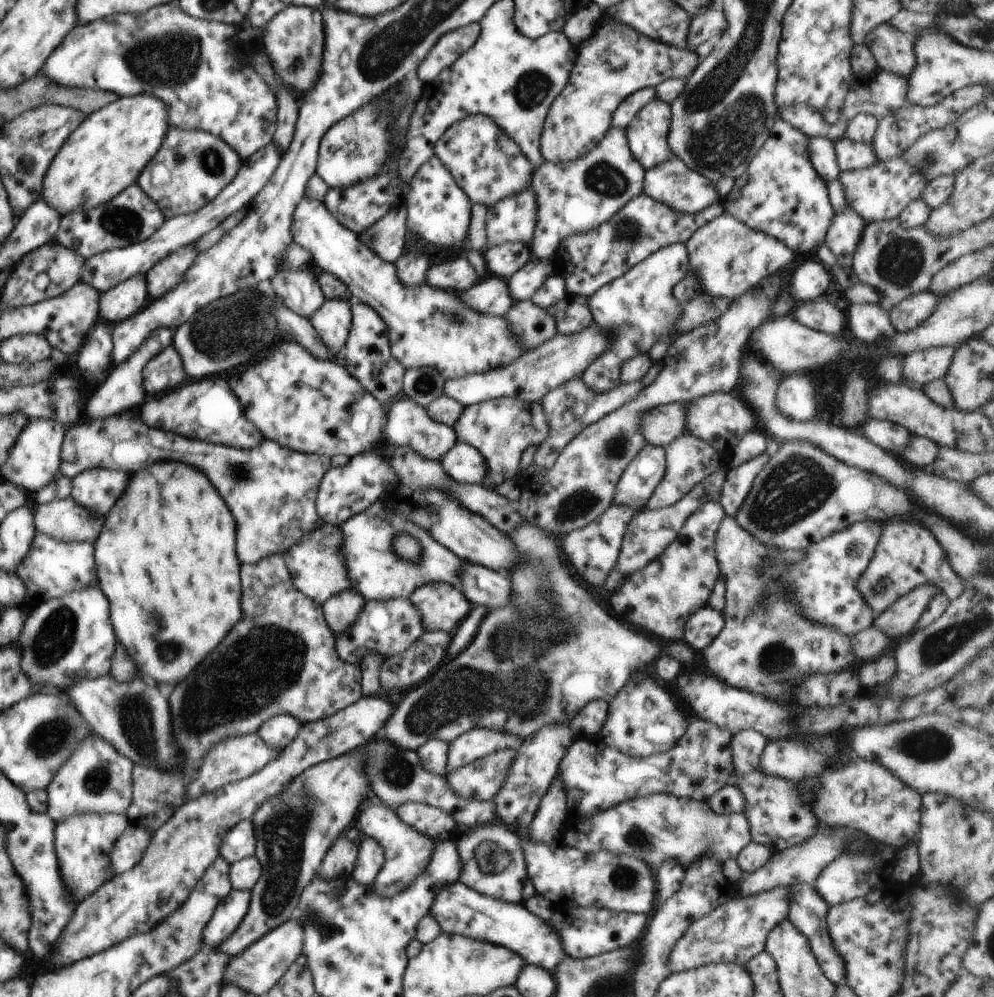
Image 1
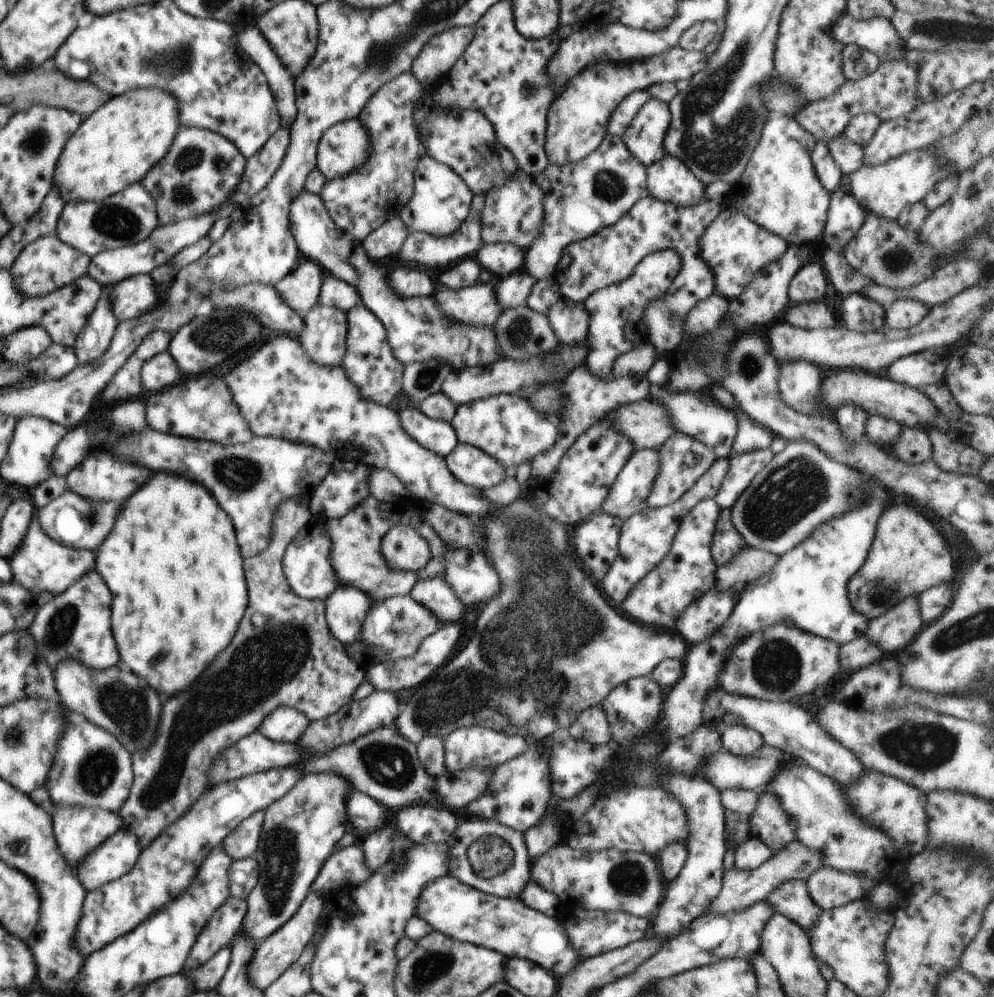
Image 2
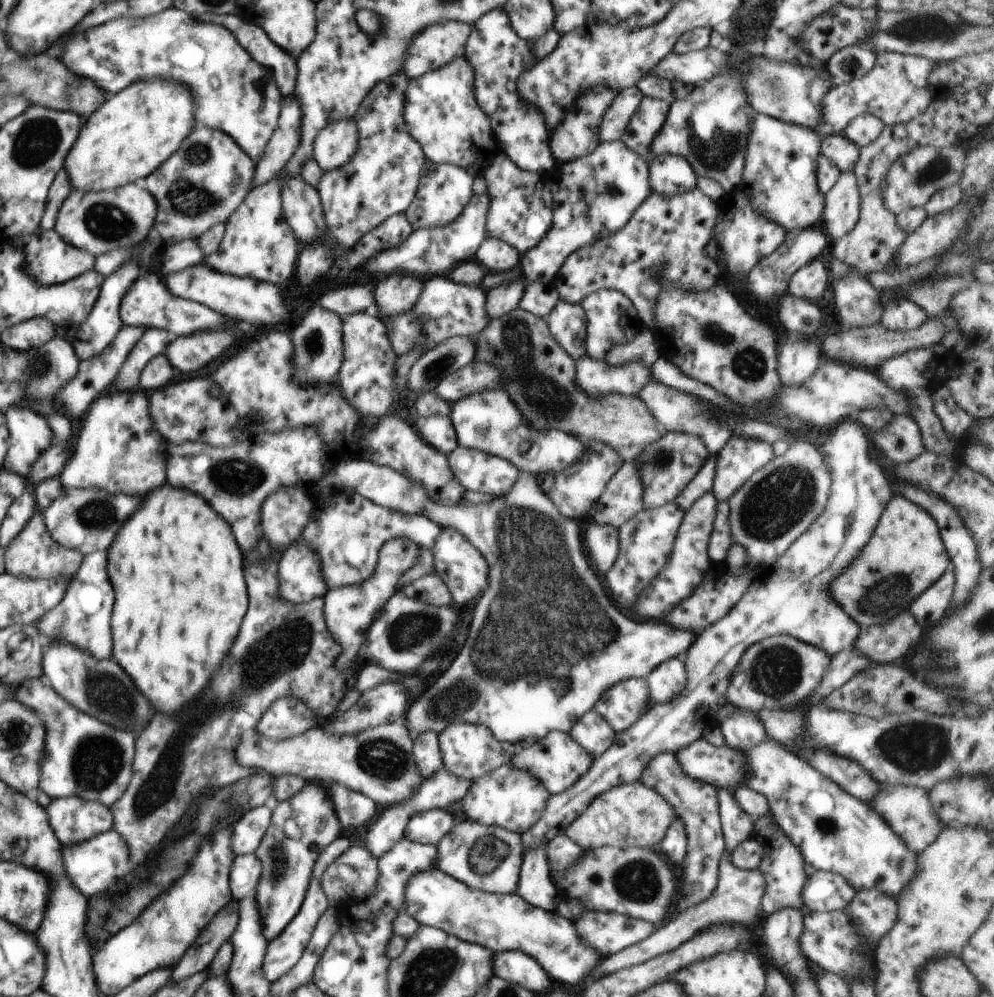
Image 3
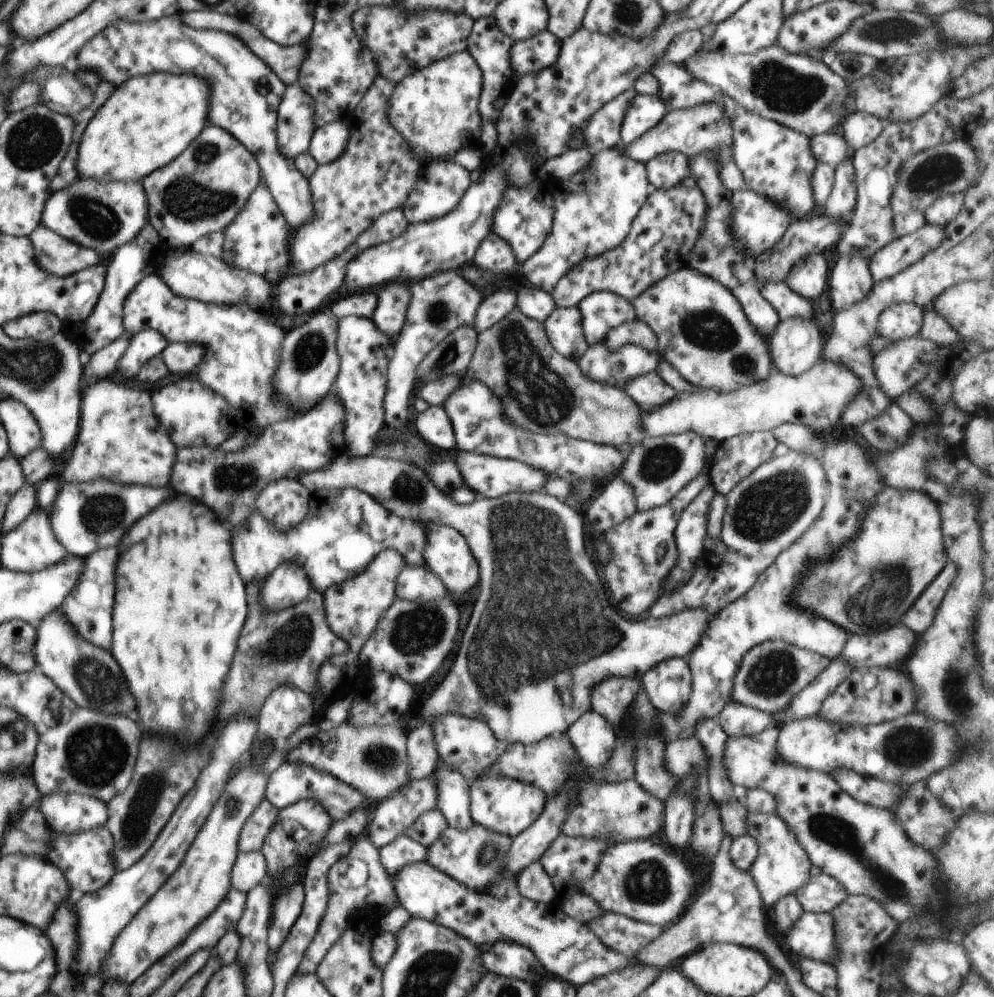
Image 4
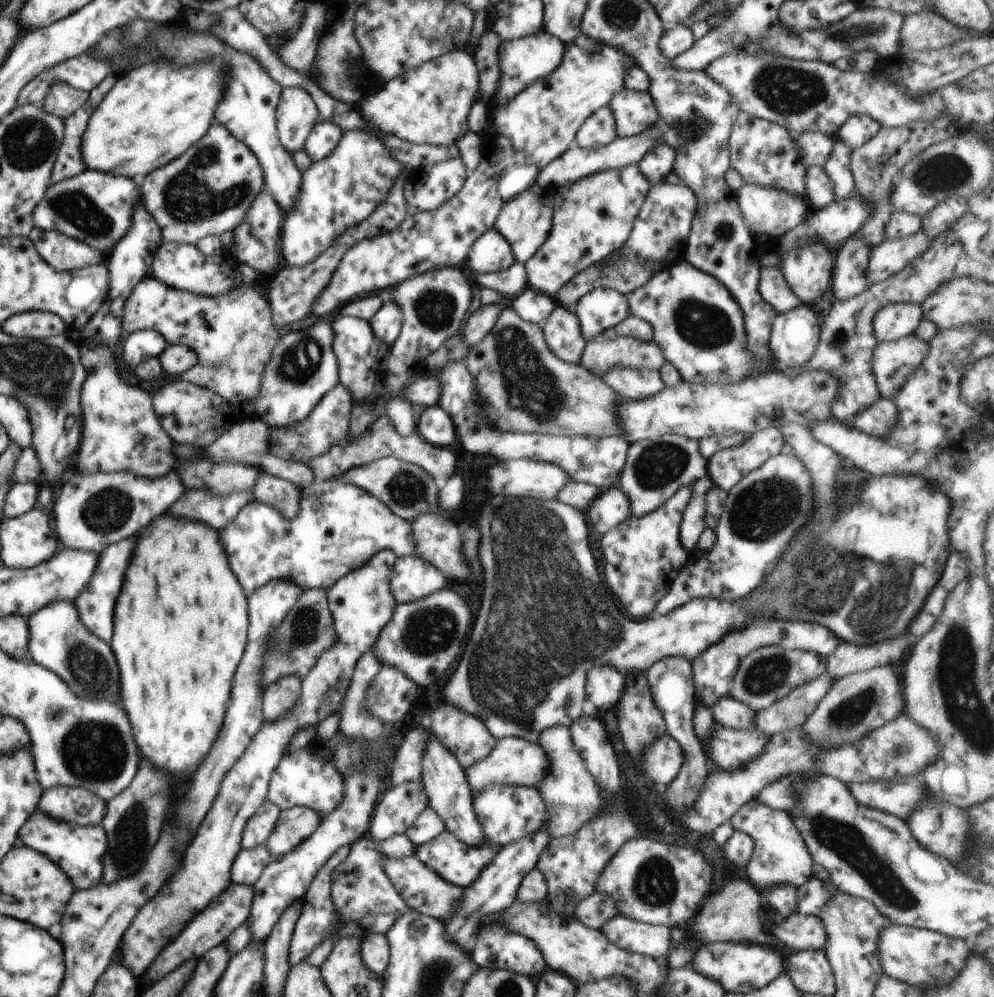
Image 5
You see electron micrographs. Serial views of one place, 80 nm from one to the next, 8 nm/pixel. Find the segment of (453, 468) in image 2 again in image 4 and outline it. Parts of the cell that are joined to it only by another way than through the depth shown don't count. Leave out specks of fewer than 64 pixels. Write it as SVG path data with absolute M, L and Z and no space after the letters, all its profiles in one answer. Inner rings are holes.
M459 450L454 460L463 478L463 484L489 499L514 491L542 491L548 477L544 471L532 468L516 459L503 459Z

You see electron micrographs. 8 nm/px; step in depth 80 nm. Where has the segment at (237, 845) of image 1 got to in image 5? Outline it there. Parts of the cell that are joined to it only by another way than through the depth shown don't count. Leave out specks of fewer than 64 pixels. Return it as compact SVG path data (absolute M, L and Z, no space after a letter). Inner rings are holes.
M265 801L244 826L242 848L252 849L265 845L276 827L280 814L280 808L276 804Z

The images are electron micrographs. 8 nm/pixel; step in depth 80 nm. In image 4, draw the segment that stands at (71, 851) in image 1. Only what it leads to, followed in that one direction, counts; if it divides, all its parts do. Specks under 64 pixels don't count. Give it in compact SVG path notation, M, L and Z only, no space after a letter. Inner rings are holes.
M54 793L42 798L42 814L52 831L68 835L104 827L108 820L107 803L80 793Z

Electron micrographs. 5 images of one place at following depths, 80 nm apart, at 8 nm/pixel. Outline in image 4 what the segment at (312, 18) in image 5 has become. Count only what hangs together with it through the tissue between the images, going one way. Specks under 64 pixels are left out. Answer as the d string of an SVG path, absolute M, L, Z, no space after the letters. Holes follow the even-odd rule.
M192 11L180 13L180 16L185 23L188 23L195 29L216 29L230 34L236 34L260 60L264 60L278 74L278 78L280 78L285 86L286 84L290 86L290 84L294 84L298 80L298 70L300 70L300 64L302 64L302 60L306 56L306 48L304 46L292 46L292 48L278 46L272 40L268 40L266 36L262 36L262 32L258 32L258 28L254 28L252 23L248 24L248 21L239 16L220 14L214 11Z

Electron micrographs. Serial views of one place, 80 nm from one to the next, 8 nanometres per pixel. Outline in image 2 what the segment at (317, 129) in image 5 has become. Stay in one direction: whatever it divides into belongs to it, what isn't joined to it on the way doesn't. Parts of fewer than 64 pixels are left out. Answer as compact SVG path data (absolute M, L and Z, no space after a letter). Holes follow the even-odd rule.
M348 120L332 126L320 139L317 169L326 181L347 177L363 168L370 156L368 130L360 120Z

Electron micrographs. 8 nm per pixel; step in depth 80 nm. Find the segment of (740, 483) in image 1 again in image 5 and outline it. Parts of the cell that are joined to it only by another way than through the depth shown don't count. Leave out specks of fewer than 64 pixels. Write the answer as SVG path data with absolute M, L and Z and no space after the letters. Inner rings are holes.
M780 427L766 428L756 433L750 433L750 438L746 438L740 446L716 452L716 454L708 459L707 476L711 479L713 485L727 492L740 482L742 478L750 474L750 472L760 468L772 456L780 454L785 443L786 440L784 440L784 434L782 434Z

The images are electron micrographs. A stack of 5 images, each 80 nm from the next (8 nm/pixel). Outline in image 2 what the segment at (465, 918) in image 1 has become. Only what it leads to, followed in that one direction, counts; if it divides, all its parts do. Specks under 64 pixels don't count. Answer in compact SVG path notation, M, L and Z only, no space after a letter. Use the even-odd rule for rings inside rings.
M452 875L430 881L424 887L415 916L427 920L436 931L440 931L442 934L451 936L456 940L469 942L473 945L483 946L495 951L500 950L500 953L508 956L508 958L516 957L535 962L544 970L556 974L556 980L561 980L560 976L568 974L582 960L582 957L576 954L573 948L570 948L571 944L567 932L564 930L558 917L546 916L526 906L521 898L497 897L480 892L460 882Z

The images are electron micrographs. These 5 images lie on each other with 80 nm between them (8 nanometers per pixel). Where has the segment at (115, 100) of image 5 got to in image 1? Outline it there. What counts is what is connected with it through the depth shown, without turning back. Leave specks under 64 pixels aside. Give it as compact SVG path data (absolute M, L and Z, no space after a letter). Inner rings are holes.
M148 95L121 97L101 110L88 115L68 137L52 158L43 178L41 199L57 210L60 216L72 211L87 211L103 205L118 196L126 187L137 182L142 169L163 145L163 138L170 129L167 123L167 108L159 98Z

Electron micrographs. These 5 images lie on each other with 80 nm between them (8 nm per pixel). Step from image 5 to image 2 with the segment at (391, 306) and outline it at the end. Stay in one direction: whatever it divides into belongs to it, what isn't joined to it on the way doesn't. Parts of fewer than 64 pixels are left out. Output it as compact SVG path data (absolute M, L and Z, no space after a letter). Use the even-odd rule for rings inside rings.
M406 264L392 270L390 284L396 292L400 292L408 298L430 295L434 292L430 276L424 270L418 270L418 268L412 268Z

